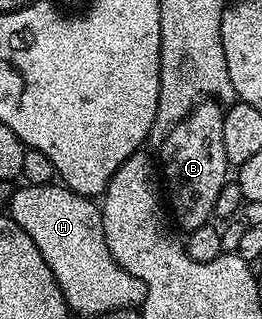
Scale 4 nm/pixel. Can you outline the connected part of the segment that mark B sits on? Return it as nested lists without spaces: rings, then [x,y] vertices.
[[[212,99],[200,101],[172,131],[165,136],[165,142],[159,146],[159,153],[161,153],[159,165],[163,170],[163,185],[167,190],[167,205],[171,210],[171,217],[175,225],[175,220],[177,220],[178,226],[176,225],[176,228],[178,230],[181,228],[185,229],[184,231],[192,231],[201,228],[204,225],[210,224],[211,218],[214,216],[213,208],[215,207],[215,199],[219,199],[219,191],[227,180],[227,174],[225,174],[227,162],[225,152],[223,151],[224,118],[225,109],[222,108],[218,102]]]

